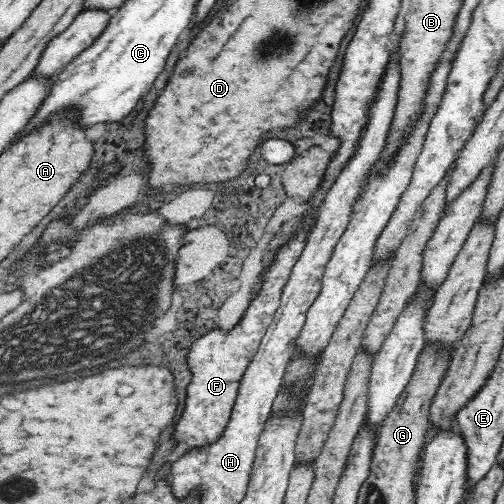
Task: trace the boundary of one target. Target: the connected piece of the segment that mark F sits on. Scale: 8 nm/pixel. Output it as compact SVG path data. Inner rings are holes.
M308 218L306 228L300 234L292 236L292 240L278 250L278 260L274 262L274 266L264 276L262 290L256 296L256 300L250 302L244 318L228 334L223 334L221 330L214 328L214 331L204 335L204 338L200 338L192 346L188 362L190 362L189 366L194 372L194 380L192 380L192 384L188 388L188 398L190 400L186 400L184 416L180 418L178 428L176 428L178 440L186 438L189 444L188 450L192 450L193 446L196 445L207 445L209 442L214 442L226 428L232 414L232 407L234 407L237 398L242 375L252 355L256 354L259 342L270 326L276 310L278 310L281 290L289 278L292 265L296 262L305 245L305 234L312 223L313 220Z

